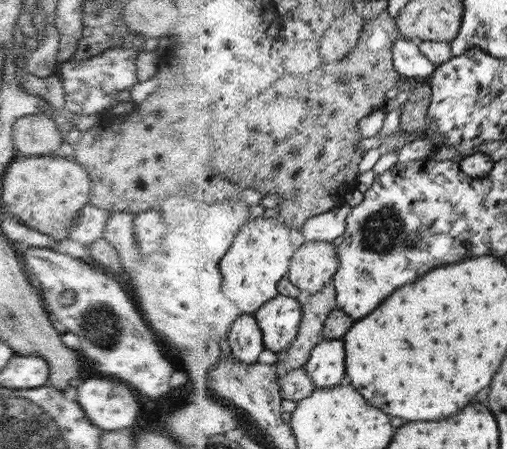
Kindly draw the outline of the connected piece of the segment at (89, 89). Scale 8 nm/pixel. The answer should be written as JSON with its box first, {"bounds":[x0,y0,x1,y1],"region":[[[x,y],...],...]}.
{"bounds":[56,44,140,115],"region":[[[126,44],[104,50],[87,60],[69,59],[60,63],[56,74],[62,79],[66,107],[75,114],[99,115],[109,106],[114,106],[117,103],[117,94],[138,83],[135,60],[139,53],[140,50]]]}

